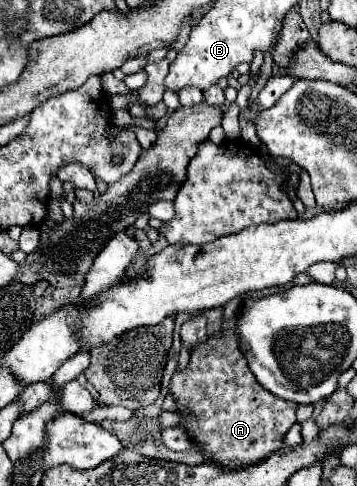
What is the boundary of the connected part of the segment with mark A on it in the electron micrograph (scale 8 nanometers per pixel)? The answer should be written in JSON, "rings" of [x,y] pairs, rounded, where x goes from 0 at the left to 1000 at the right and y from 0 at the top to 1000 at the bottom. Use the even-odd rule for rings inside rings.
{"rings":[[[661,679],[644,683],[611,683],[588,691],[577,704],[555,708],[532,724],[532,745],[515,761],[499,761],[476,782],[476,807],[487,811],[499,827],[499,844],[527,848],[510,864],[510,881],[527,885],[527,893],[549,905],[566,934],[577,934],[583,947],[599,947],[616,959],[633,963],[672,963],[689,955],[717,955],[739,942],[751,942],[762,930],[796,922],[796,893],[829,872],[829,831],[807,823],[768,819],[751,802],[739,802],[711,770],[695,757],[695,745],[683,728],[667,720],[667,687]]]}

